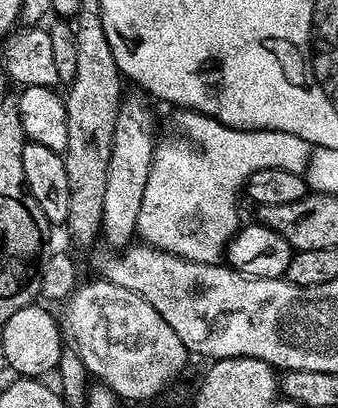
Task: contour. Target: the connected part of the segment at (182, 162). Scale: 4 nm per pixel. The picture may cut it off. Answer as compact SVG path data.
M184 110L176 113L177 117L173 120L173 133L165 141L156 145L153 153L153 165L150 167L150 180L147 182L146 193L143 197L142 210L139 211L139 220L136 231L141 234L145 240L144 243L150 248L157 248L160 252L169 252L172 256L184 257L185 248L193 248L200 242L201 236L225 236L230 235L229 224L237 220L237 208L233 205L233 199L237 196L237 187L244 185L259 170L274 168L275 170L287 170L291 174L304 177L309 171L309 157L311 155L311 146L303 138L283 134L282 132L263 132L260 130L242 130L240 128L229 128L226 124L221 124L218 120L212 120L210 116L204 116L198 112L187 112Z

